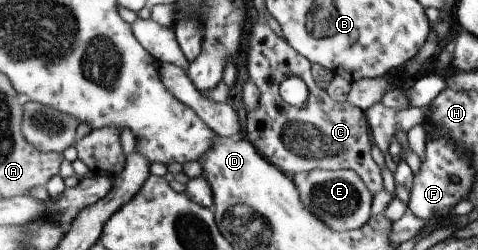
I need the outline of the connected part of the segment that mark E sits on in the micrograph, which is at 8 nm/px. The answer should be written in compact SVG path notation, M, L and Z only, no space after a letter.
M315 169L293 174L292 183L299 190L300 199L310 213L332 231L360 229L370 219L371 195L365 183L352 170L328 171Z

